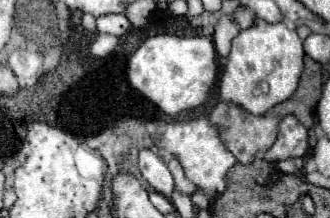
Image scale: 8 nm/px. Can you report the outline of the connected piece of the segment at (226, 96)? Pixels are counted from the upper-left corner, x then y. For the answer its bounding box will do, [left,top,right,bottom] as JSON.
[217,20,303,116]

